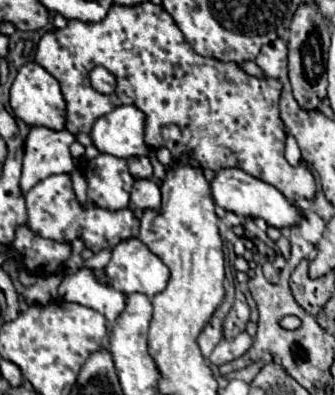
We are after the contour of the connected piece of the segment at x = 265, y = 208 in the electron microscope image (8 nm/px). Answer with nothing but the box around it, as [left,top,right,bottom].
[211,169,305,229]

